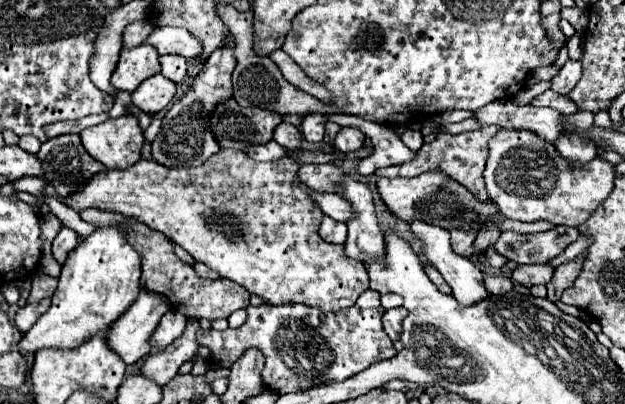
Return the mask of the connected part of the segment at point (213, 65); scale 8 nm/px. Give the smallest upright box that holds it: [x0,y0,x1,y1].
[152,36,236,166]

